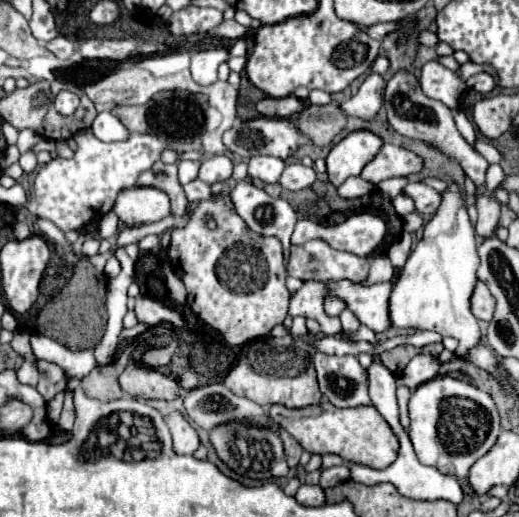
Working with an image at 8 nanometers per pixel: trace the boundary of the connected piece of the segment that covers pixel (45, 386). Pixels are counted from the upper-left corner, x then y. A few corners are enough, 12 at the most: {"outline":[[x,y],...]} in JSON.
{"outline":[[37,359],[37,391],[51,401],[65,389],[59,365]]}

